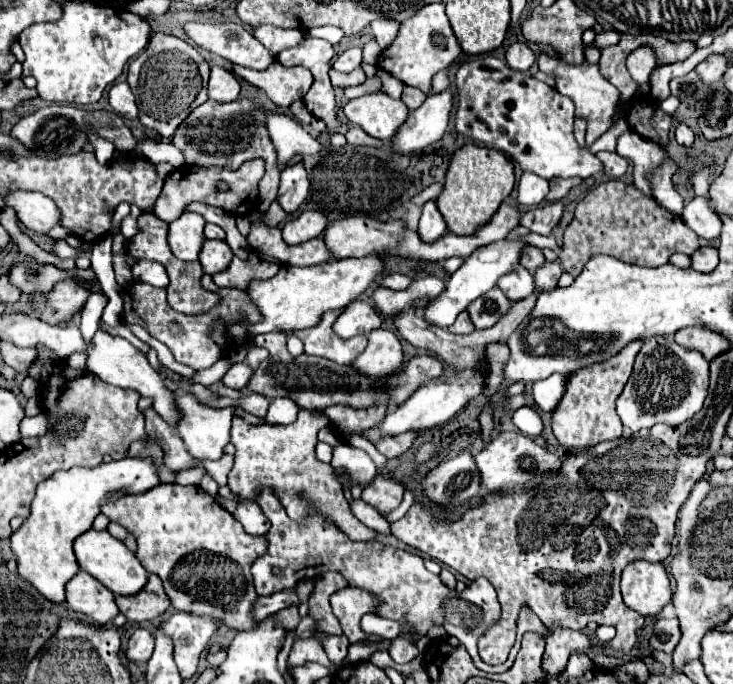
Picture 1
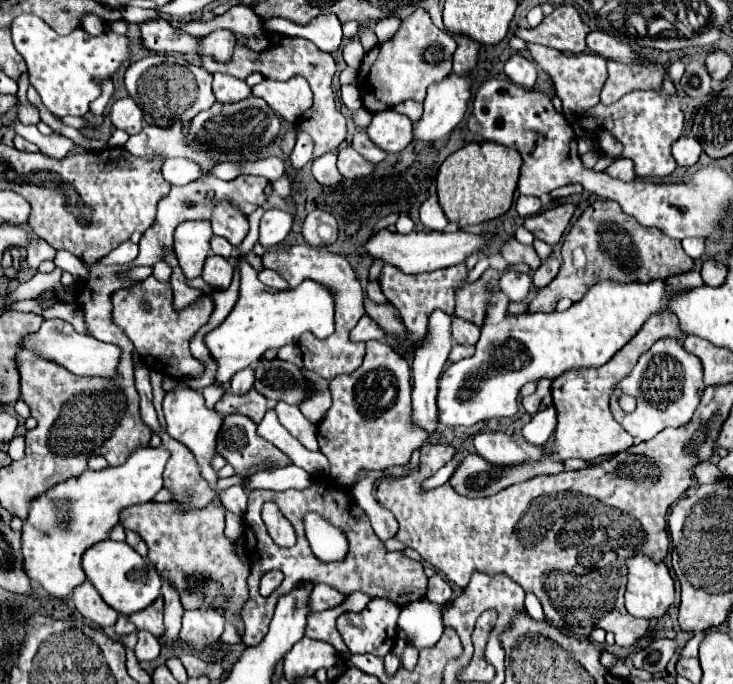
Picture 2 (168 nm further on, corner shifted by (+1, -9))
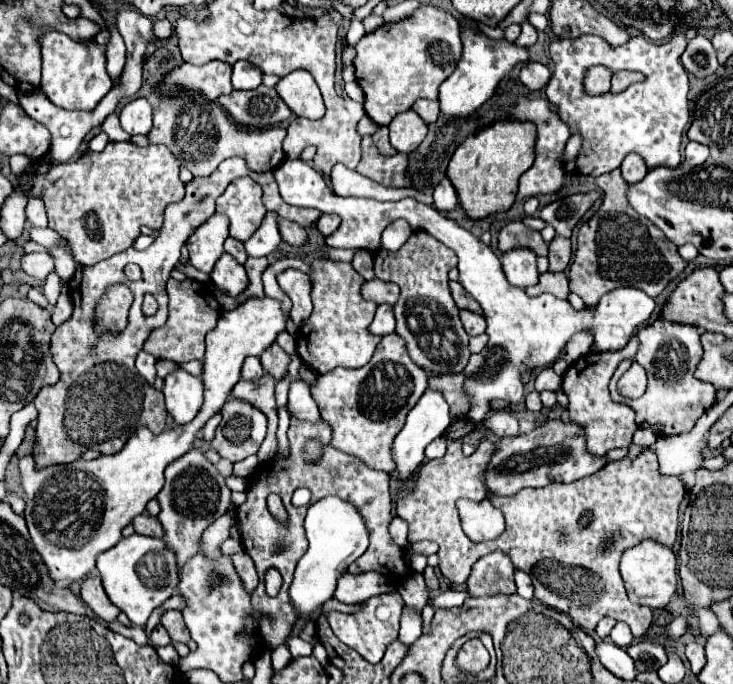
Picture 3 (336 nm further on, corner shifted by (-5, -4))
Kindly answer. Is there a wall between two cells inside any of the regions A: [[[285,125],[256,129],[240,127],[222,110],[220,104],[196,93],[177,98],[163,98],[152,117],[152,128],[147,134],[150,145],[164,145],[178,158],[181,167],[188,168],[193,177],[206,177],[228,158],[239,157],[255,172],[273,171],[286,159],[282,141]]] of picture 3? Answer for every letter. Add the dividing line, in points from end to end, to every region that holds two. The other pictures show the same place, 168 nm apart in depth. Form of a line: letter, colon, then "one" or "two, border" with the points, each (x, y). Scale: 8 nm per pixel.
A: one

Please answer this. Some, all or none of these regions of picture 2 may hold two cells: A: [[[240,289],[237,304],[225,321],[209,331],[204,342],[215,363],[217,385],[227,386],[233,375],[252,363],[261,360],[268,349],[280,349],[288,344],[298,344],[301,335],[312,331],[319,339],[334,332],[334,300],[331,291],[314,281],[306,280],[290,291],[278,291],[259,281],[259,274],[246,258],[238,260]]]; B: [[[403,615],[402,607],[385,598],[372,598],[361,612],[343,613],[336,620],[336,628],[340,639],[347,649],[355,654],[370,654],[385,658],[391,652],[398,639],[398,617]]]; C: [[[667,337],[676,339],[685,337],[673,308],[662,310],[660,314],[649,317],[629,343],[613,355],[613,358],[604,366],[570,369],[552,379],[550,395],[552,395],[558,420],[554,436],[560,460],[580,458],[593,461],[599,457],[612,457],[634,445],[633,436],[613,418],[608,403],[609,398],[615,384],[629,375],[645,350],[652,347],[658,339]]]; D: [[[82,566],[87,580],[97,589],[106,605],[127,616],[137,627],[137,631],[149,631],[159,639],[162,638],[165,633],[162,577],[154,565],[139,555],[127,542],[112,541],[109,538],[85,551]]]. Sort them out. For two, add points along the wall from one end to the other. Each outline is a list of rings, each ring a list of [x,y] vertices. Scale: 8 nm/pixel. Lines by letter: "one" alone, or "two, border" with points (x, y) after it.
A: one
B: one
C: one
D: two, border (160, 597), (149, 606), (127, 616)

